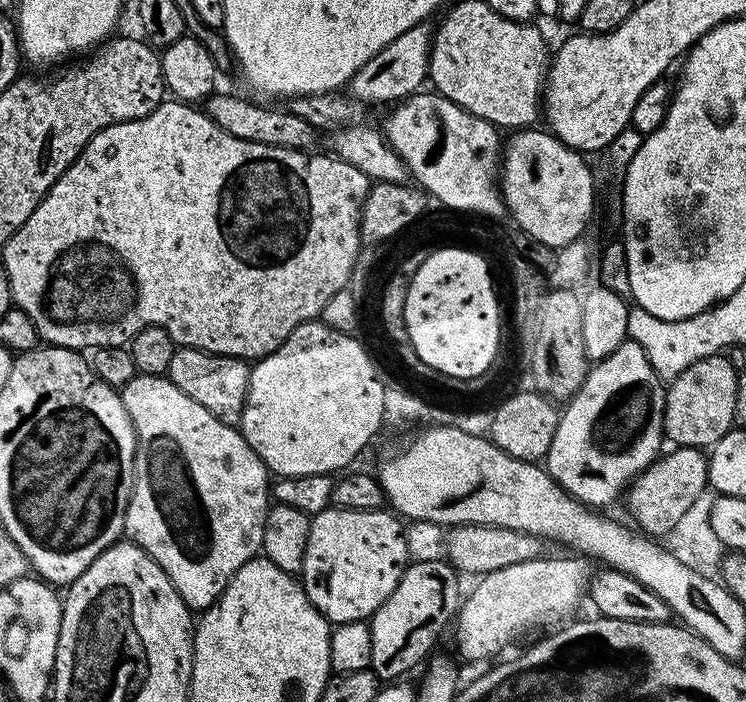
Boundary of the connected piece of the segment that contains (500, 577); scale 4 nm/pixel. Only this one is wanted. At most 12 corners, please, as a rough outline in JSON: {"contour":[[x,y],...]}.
{"contour":[[587,559],[486,572],[454,620],[466,659],[570,611]]}

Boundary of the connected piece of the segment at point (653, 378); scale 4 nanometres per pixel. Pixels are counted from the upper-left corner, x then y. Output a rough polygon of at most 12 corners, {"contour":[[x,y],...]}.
{"contour":[[628,338],[563,405],[546,470],[593,510],[666,444],[665,381]]}

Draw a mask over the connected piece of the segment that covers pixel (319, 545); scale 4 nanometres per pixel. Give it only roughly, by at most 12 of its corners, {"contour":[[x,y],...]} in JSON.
{"contour":[[388,510],[312,517],[302,583],[333,625],[367,621],[410,563]]}

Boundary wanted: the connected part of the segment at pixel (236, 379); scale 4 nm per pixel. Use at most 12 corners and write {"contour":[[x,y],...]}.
{"contour":[[177,347],[168,380],[236,426],[252,373],[239,356]]}

